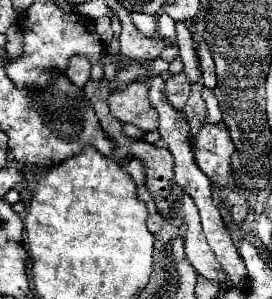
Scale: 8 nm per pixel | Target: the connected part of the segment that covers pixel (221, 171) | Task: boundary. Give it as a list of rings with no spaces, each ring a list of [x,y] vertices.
[[[225,122],[219,124],[205,124],[201,128],[201,134],[195,138],[193,142],[193,152],[195,152],[195,162],[197,166],[203,170],[203,174],[207,174],[207,178],[215,184],[215,188],[219,190],[219,200],[229,208],[231,212],[231,220],[239,226],[243,224],[247,212],[249,212],[249,202],[245,198],[245,194],[237,188],[235,178],[233,178],[233,168],[231,168],[231,154],[235,152],[235,146],[231,142],[229,130],[225,126]]]

